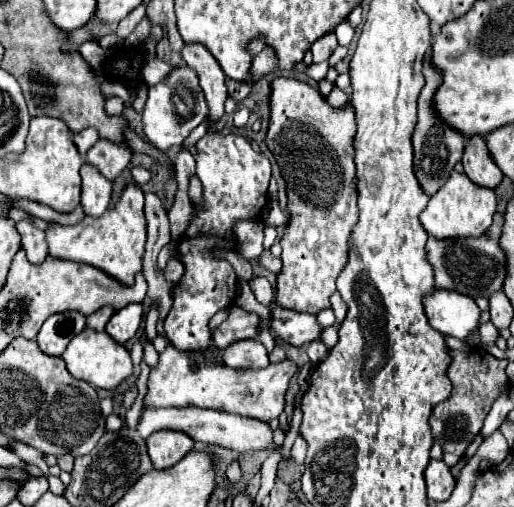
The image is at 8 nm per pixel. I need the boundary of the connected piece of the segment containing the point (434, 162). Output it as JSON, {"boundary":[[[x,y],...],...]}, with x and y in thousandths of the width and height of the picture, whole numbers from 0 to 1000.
{"boundary":[[[837,108],[825,116],[821,128],[821,144],[829,156],[829,168],[813,191],[813,247],[805,254],[802,266],[802,282],[805,282],[805,337],[809,349],[821,365],[821,373],[833,385],[844,385],[875,349],[875,337],[883,333],[883,325],[895,318],[899,298],[903,298],[903,266],[895,258],[875,254],[872,243],[860,243],[860,231],[848,223],[844,211],[844,179],[852,172],[852,164],[860,164],[860,140],[852,140],[852,132],[844,132]]]}

